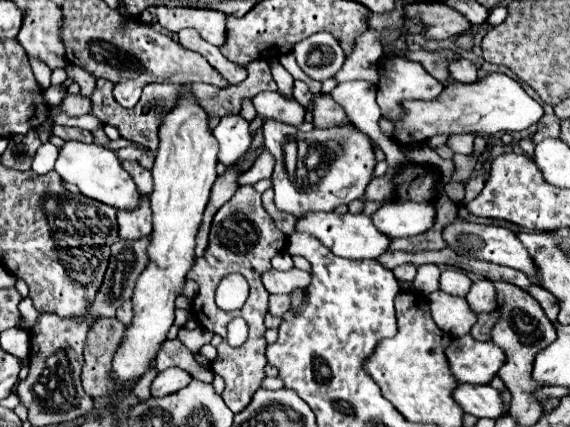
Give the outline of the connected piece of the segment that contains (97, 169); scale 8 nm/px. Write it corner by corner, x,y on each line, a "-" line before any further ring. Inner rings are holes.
66,142
64,148
60,150
60,156
56,160
54,170
58,172
58,176
62,180
66,180
66,182
74,184
76,188
80,188
80,194
84,194
86,198
108,204
116,210
136,210
140,206
142,194
138,192
134,180
122,168
116,154
102,148
102,146
84,144
84,142

